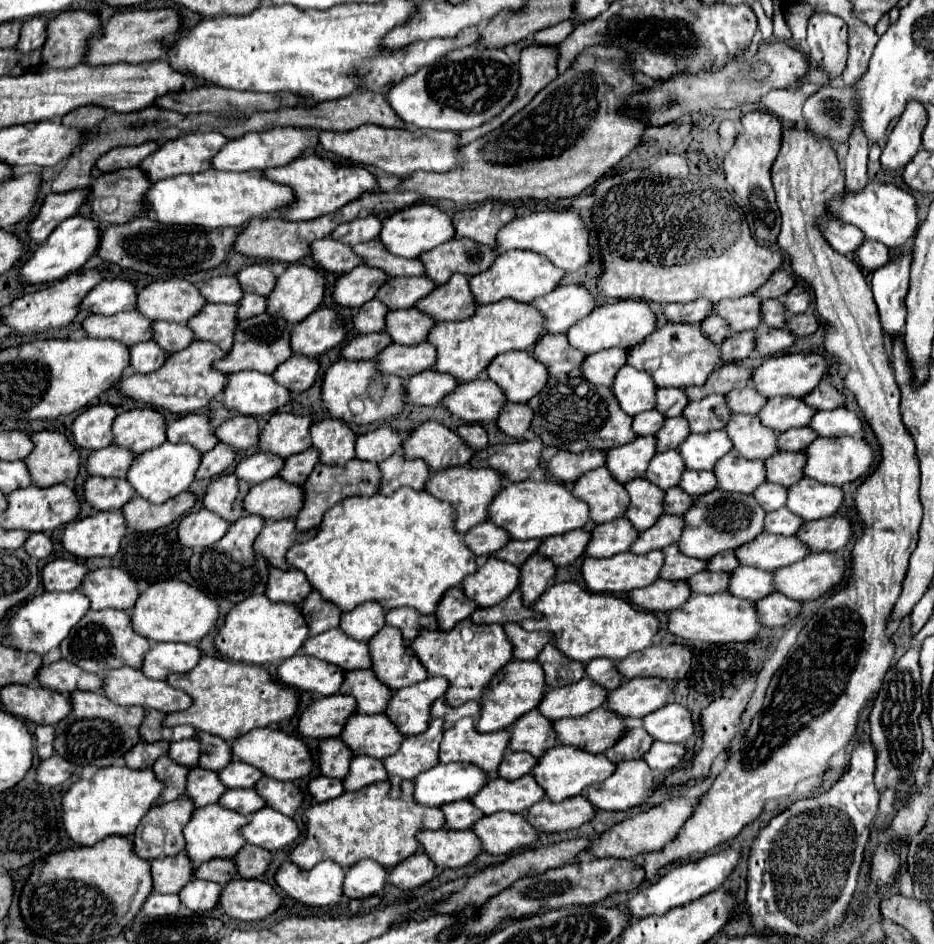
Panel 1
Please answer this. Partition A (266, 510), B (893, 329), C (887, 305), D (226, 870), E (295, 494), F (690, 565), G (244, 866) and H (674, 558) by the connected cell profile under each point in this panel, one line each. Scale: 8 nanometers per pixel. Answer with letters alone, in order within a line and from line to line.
A E
B C
D
F H
G

